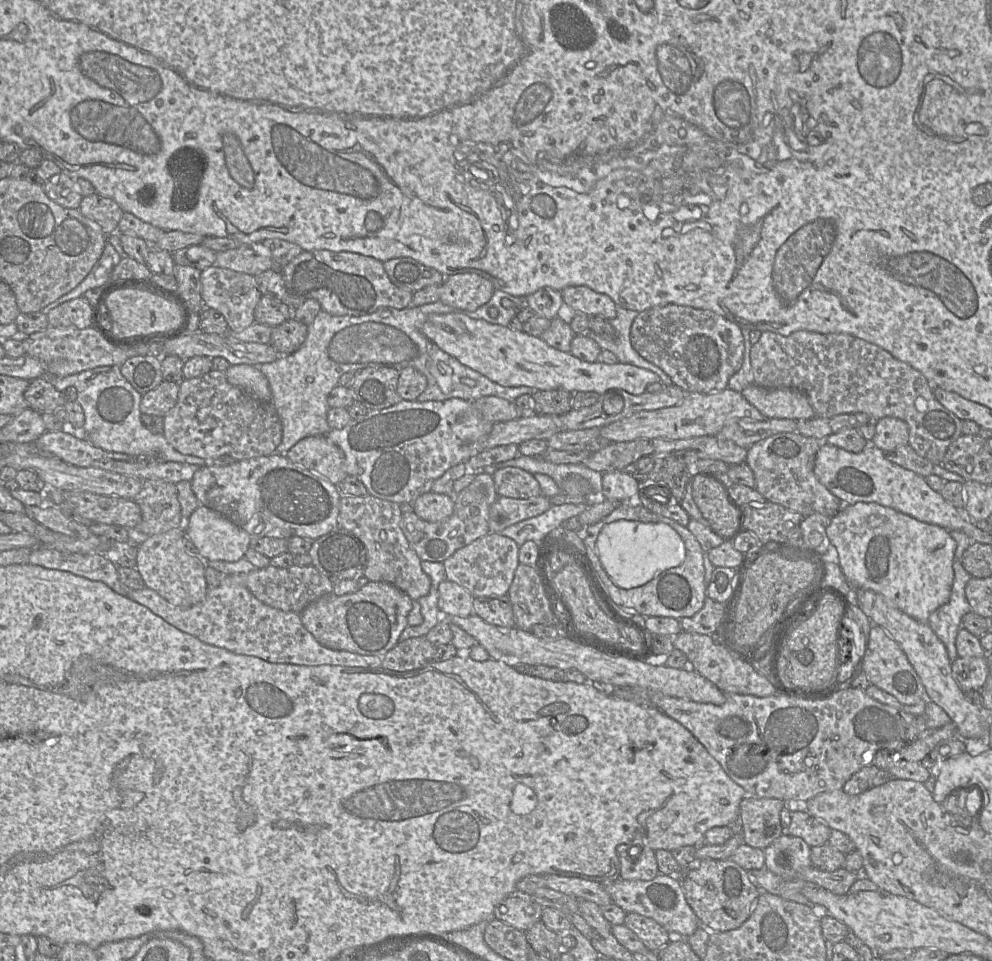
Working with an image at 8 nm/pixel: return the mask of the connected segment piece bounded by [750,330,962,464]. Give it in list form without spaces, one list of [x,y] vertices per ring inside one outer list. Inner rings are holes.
[[[798,330],[790,335],[783,336],[772,331],[761,332],[759,340],[752,344],[750,361],[754,384],[763,388],[791,388],[804,393],[818,417],[829,418],[844,413],[865,413],[874,421],[883,417],[896,417],[905,421],[909,427],[908,444],[922,457],[930,460],[933,464],[941,464],[948,447],[962,435],[962,420],[945,408],[934,396],[933,386],[926,377],[909,364],[898,360],[885,349],[847,333],[821,334],[807,330]]]

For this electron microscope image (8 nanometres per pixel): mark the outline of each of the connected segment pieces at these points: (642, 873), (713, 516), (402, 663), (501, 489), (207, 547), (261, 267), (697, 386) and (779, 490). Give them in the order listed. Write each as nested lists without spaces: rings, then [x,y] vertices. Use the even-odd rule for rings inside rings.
[[[620,844],[617,856],[620,862],[620,878],[623,880],[649,881],[659,874],[655,851],[640,845],[641,853],[637,858],[630,855],[630,844]]]
[[[697,474],[692,478],[692,498],[716,534],[730,540],[737,533],[741,514],[730,505],[718,481]]]
[[[425,636],[399,642],[382,658],[382,667],[398,672],[421,668],[433,662],[435,647]]]
[[[505,467],[493,472],[492,477],[498,497],[527,499],[542,495],[540,484],[525,470]]]
[[[203,505],[189,517],[187,536],[204,559],[227,562],[243,558],[252,538],[241,527]]]
[[[249,245],[215,253],[216,260],[213,266],[227,268],[253,276],[270,269],[275,269],[271,257],[264,257],[256,253]]]
[[[677,304],[652,307],[638,313],[630,340],[644,359],[663,370],[686,393],[712,393],[727,388],[730,377],[743,363],[740,326],[711,310]]]
[[[782,432],[751,445],[745,462],[755,475],[757,491],[767,501],[780,504],[803,517],[814,513],[834,517],[843,507],[843,502],[814,473],[816,454],[823,443],[824,439],[806,437],[798,432]]]

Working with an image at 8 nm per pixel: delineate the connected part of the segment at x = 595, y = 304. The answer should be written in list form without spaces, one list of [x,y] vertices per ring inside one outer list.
[[[568,286],[561,290],[564,311],[582,313],[591,316],[602,316],[608,320],[617,315],[614,301],[606,294],[592,290],[587,286]]]

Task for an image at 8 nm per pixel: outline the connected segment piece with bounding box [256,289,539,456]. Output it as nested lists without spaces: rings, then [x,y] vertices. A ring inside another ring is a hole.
[[[495,289],[491,299],[475,311],[458,309],[441,301],[400,310],[383,307],[362,316],[336,316],[321,309],[308,326],[307,338],[297,351],[280,356],[273,362],[256,366],[269,382],[272,404],[282,424],[282,441],[276,449],[276,454],[286,456],[296,443],[306,437],[325,436],[331,430],[327,421],[330,409],[327,401],[329,393],[339,385],[343,374],[355,373],[368,367],[392,367],[400,372],[406,367],[413,367],[420,371],[427,378],[427,387],[415,400],[417,402],[444,401],[451,398],[473,402],[484,396],[496,396],[515,402],[521,395],[532,395],[539,391],[529,386],[508,387],[493,382],[461,364],[422,333],[422,326],[429,315],[451,312],[463,313],[491,324],[508,326],[518,313],[512,302],[526,305],[524,297]],[[490,307],[498,309],[497,317],[489,315]]]

